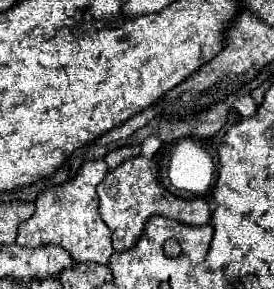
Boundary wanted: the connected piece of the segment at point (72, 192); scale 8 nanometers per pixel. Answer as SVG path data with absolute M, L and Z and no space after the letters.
M104 159L86 161L72 177L72 181L56 187L46 187L34 203L36 205L34 215L24 223L20 223L16 243L20 247L30 247L30 249L44 245L60 245L78 263L88 263L88 261L108 263L108 259L114 253L112 239L108 225L98 215L98 195L96 195L96 185L104 179L106 173L108 165L104 163Z

